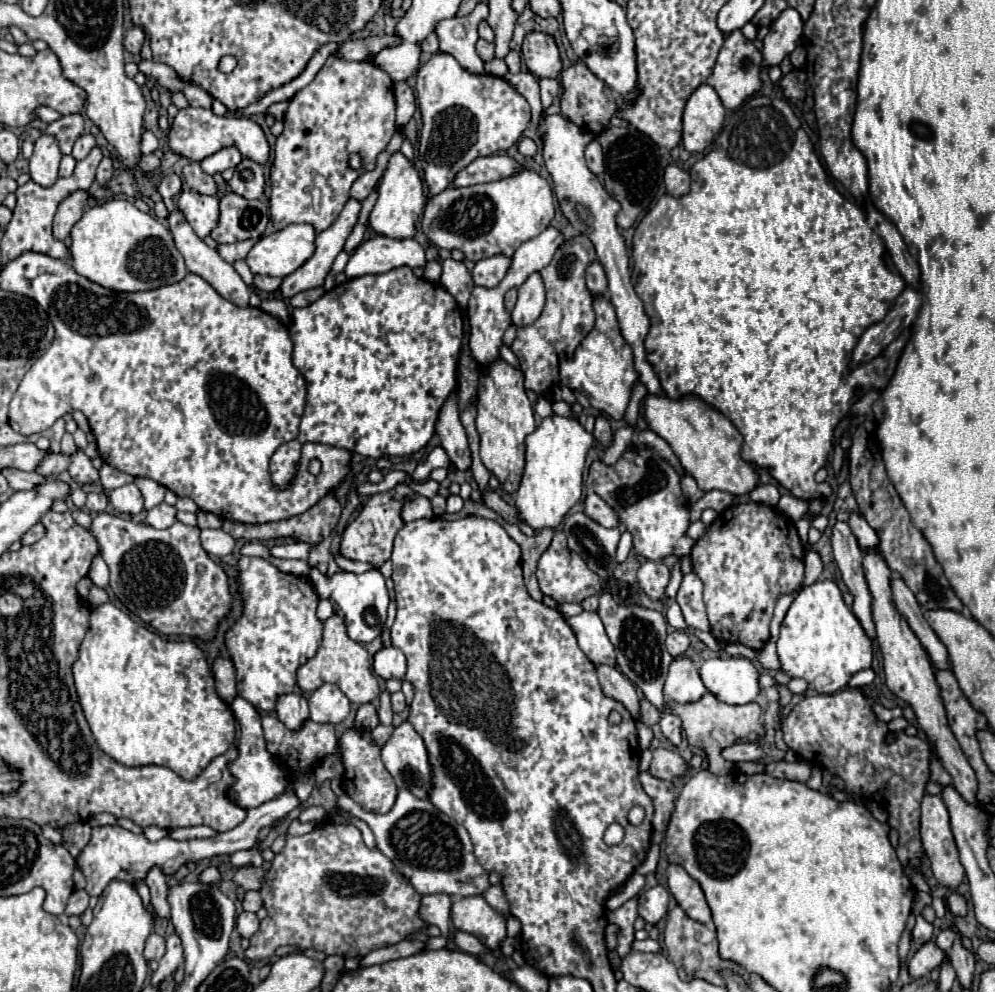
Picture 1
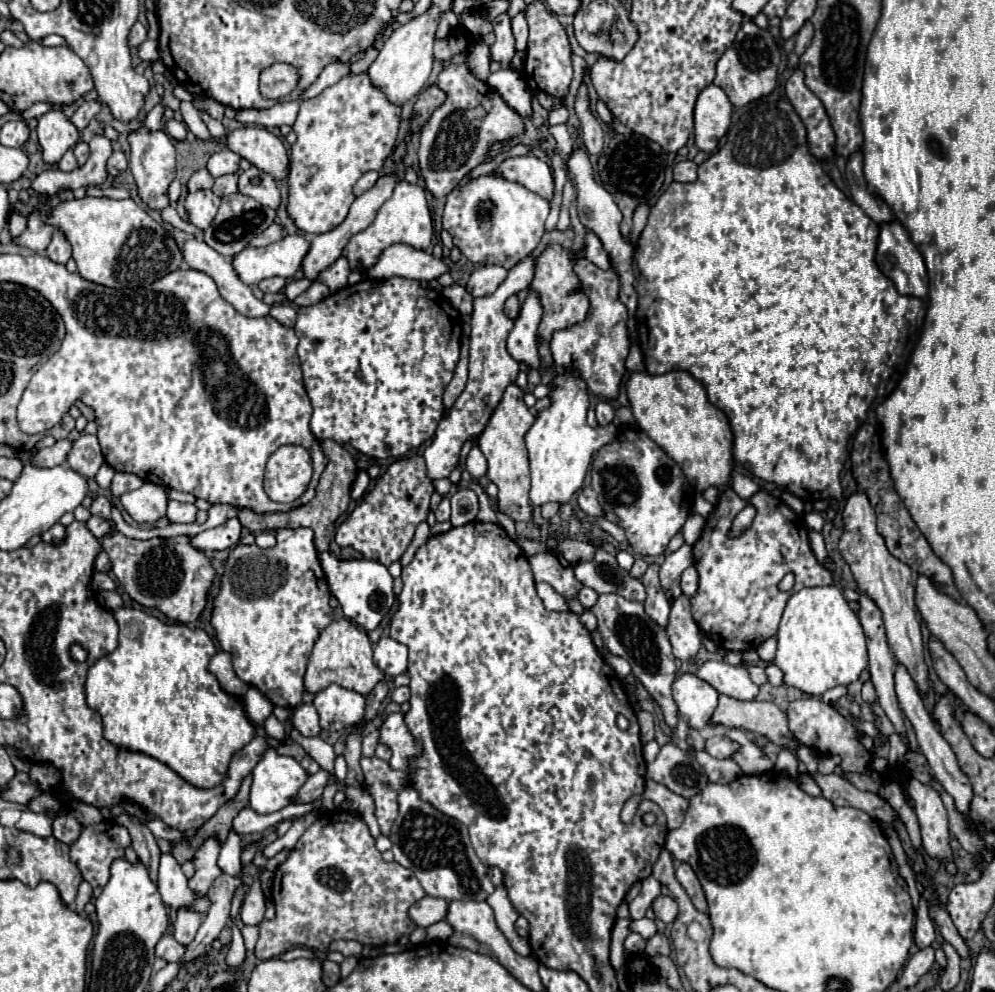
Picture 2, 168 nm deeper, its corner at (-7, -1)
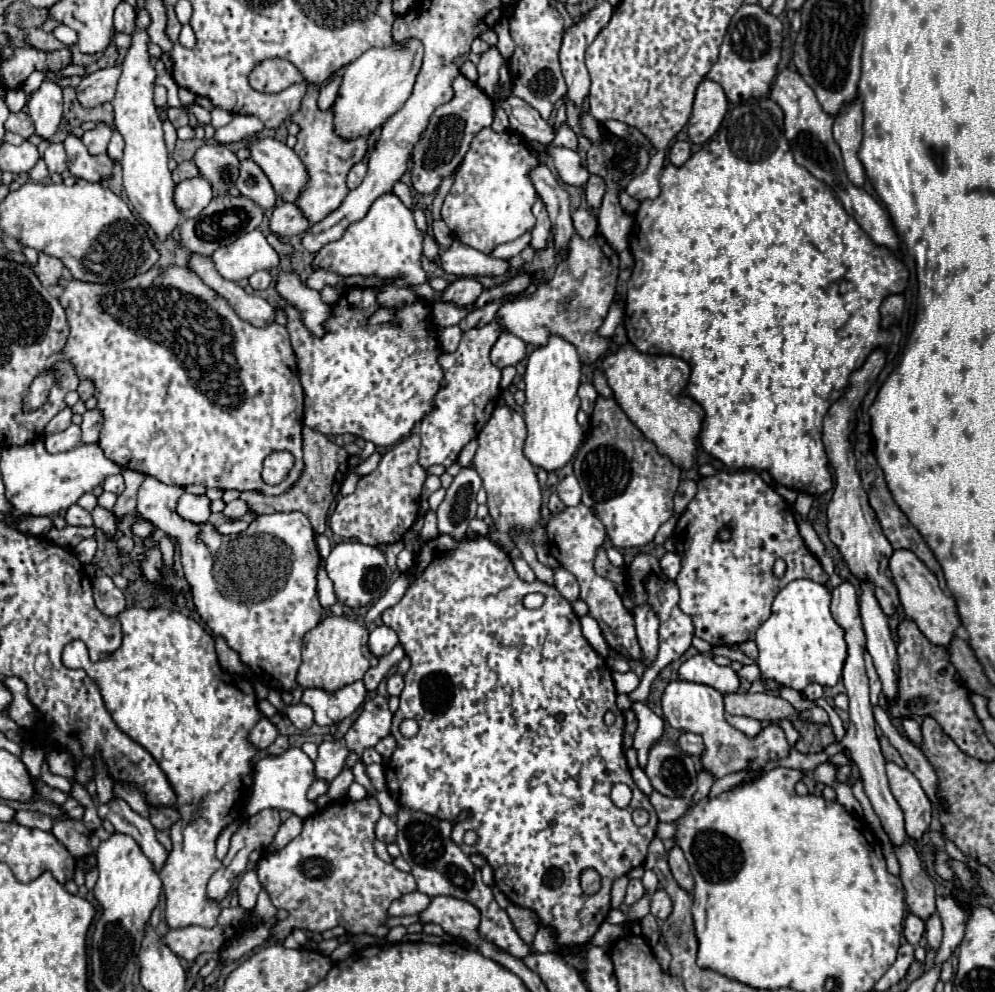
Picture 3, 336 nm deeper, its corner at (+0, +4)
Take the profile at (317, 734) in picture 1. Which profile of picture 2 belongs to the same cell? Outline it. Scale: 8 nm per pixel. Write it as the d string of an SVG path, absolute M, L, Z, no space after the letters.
M271 715L271 717L265 721L265 733L267 733L267 737L271 737L271 739L275 739L275 741L283 741L283 739L285 739L285 727L283 727L283 723L279 723L279 721L275 719L275 715Z

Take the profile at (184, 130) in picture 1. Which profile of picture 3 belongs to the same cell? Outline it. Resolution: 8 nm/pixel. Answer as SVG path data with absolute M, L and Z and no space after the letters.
M274 138L250 142L252 160L264 170L276 194L286 202L296 202L308 184L308 172L298 154Z

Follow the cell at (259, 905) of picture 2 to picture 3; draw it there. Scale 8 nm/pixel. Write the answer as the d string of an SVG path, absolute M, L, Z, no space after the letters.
M246 870L246 872L240 876L240 882L238 882L240 906L246 908L246 910L252 910L254 904L256 904L256 896L258 896L260 890L262 890L262 886L260 886L260 882L258 882L256 870Z

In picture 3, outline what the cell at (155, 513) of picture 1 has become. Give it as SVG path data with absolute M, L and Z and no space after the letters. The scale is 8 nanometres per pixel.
M184 494L178 500L178 514L190 522L206 522L210 518L210 498L206 494Z

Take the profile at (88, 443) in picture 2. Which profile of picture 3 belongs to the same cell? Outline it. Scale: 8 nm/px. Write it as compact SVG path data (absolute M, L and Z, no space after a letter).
M98 408L84 412L84 420L82 420L82 442L84 444L98 442L102 422L104 422L104 418L102 418L102 412Z

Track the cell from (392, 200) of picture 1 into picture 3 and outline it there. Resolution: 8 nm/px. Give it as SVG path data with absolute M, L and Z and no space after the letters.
M396 194L380 196L368 210L368 214L350 224L340 240L328 242L312 258L314 270L328 270L340 276L376 276L392 280L394 286L410 288L426 282L422 270L422 238L424 234L416 228L412 212L398 200Z

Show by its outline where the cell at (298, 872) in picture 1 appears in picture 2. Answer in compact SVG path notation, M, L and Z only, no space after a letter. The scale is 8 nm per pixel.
M325 813L301 835L289 859L275 871L271 887L275 919L259 925L255 957L275 959L293 947L325 953L331 941L341 939L373 947L395 945L401 935L415 931L409 907L423 897L425 891L409 869L381 859L375 839L359 815Z

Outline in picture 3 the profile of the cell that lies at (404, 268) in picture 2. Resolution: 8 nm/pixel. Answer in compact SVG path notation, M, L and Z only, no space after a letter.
M458 240L442 254L442 270L454 276L482 278L482 276L502 276L510 270L510 262L502 258L494 258L490 254L482 254Z

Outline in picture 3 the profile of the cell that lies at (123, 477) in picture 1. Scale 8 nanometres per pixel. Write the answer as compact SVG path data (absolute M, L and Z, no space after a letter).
M116 474L116 476L108 476L108 478L104 480L102 488L108 490L108 492L114 492L116 496L120 496L120 494L124 492L124 478L122 478L120 474Z

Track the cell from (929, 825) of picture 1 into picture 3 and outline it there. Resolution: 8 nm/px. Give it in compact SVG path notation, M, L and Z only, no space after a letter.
M888 762L886 772L888 772L890 790L892 790L898 806L904 812L908 836L920 838L930 828L932 804L930 804L926 792L922 790L920 782L916 780L916 776L910 770Z

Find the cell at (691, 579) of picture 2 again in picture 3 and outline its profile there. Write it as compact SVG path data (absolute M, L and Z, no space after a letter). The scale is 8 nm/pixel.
M666 552L660 558L660 568L668 578L676 578L680 572L680 556L676 552Z

